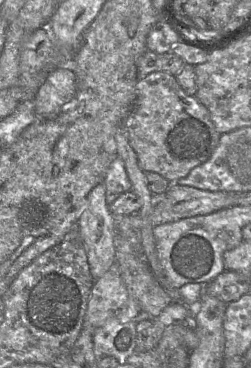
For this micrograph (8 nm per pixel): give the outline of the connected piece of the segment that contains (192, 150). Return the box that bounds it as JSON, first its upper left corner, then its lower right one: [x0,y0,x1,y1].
[123,71,221,183]

